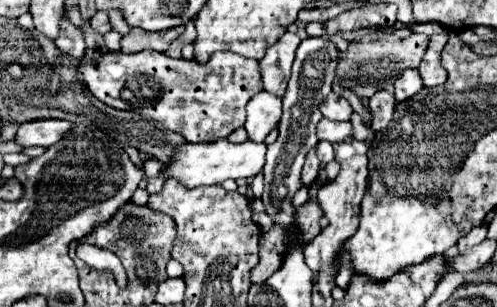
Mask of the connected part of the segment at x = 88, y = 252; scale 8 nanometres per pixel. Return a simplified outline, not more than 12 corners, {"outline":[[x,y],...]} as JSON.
{"outline":[[79,243],[77,257],[95,271],[111,271],[121,289],[127,275],[115,253]]}

